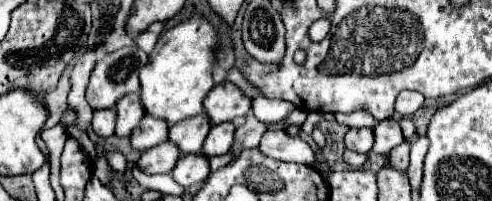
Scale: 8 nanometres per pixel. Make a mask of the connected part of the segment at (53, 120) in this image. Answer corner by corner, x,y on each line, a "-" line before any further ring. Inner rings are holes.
64,76
64,78
60,78
58,86
44,96
46,108
48,108
48,112
50,112
50,118
48,118
48,122
46,122
46,128
60,124
60,120
62,120
62,116
64,116
64,110
68,108
68,102
66,102
68,92
70,92
70,82
68,82
68,76

